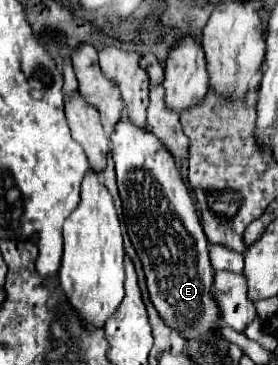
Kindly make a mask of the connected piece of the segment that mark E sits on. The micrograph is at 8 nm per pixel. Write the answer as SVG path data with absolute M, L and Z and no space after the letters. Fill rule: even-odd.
M123 117L123 121L119 121L119 125L115 125L111 133L111 155L117 169L117 185L119 185L119 195L123 201L127 233L133 241L133 247L137 249L141 257L151 301L169 327L175 327L177 331L181 331L185 339L201 341L203 335L211 335L211 331L219 327L217 323L219 309L211 291L213 267L209 261L207 237L199 223L199 215L195 211L191 193L177 171L175 157L171 157L171 151L163 143L159 143L159 139L151 131L133 125L129 117Z

